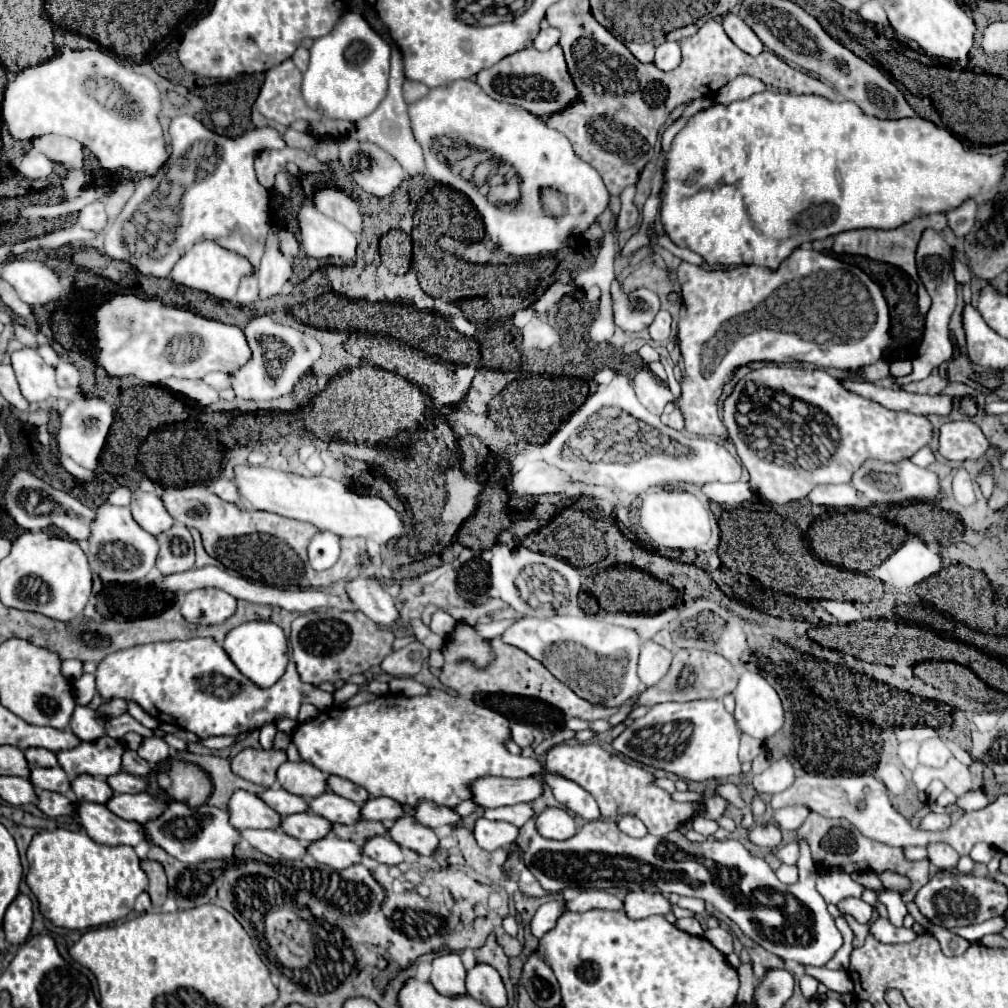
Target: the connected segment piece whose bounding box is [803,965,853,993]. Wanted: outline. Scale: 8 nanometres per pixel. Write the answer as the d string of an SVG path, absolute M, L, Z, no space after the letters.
M803 967L805 973L813 975L819 983L823 983L827 989L837 991L837 993L851 993L853 991L853 981L849 979L847 971L831 971L827 967Z

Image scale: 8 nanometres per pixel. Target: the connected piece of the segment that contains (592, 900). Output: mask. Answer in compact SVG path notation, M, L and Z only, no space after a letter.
M591 889L581 891L573 899L567 901L569 911L589 911L589 909L623 909L623 899L617 895L611 895L607 891Z

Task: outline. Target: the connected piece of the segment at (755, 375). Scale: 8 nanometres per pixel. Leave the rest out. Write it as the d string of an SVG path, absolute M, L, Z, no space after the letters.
M765 365L739 379L733 393L723 401L723 421L741 465L749 471L749 485L759 493L759 497L777 505L807 497L817 483L849 483L853 473L867 459L887 463L909 459L933 439L933 425L925 415L891 411L875 401L855 395L843 389L841 383L823 369L781 365Z

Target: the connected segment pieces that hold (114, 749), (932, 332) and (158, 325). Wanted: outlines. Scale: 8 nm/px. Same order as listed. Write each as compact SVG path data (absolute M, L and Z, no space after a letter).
M105 735L97 739L97 743L79 743L75 749L59 751L57 759L63 771L71 779L83 773L107 779L121 771L123 751L125 751L125 745Z
M925 229L921 235L919 247L917 247L917 271L919 271L919 277L931 297L931 309L925 315L925 337L919 347L919 357L913 359L913 373L909 377L897 379L901 385L929 377L929 373L935 367L939 367L941 363L949 361L951 353L953 353L953 345L949 341L949 329L947 329L951 313L955 311L955 301L957 301L955 275L953 275L953 255L951 255L951 247L933 229Z
M115 295L99 303L93 319L95 361L113 377L131 375L143 383L159 385L169 377L203 379L211 371L235 373L251 361L251 349L239 327L163 305L159 299Z

